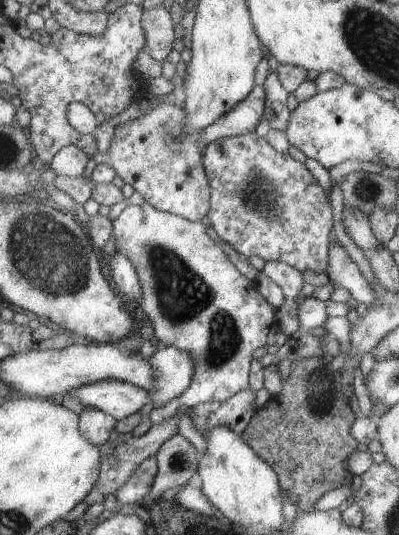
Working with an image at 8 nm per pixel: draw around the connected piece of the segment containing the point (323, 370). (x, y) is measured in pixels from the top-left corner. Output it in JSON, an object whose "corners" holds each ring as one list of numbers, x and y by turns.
{"corners":[[310,357,291,363,290,373,281,381,280,392,272,396,262,409,252,417,246,429,246,441,260,457,264,457,275,469,284,493,297,509,314,506,320,497,342,485,350,485,353,474,348,468,350,457,358,451,358,441,352,437,350,429,357,417,352,407,346,403,342,373,336,361,328,357]]}

